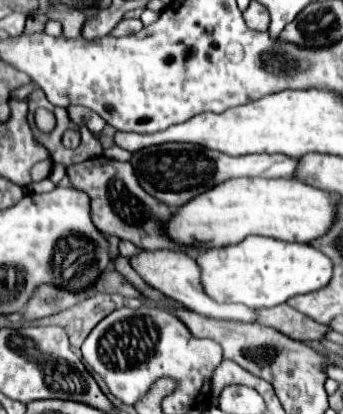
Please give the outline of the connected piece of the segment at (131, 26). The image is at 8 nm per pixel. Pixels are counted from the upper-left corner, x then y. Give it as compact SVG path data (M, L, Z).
M122 19L118 25L116 25L116 29L114 29L114 37L126 37L126 35L130 35L130 33L138 33L140 29L142 29L144 25L142 25L142 21L140 19Z

